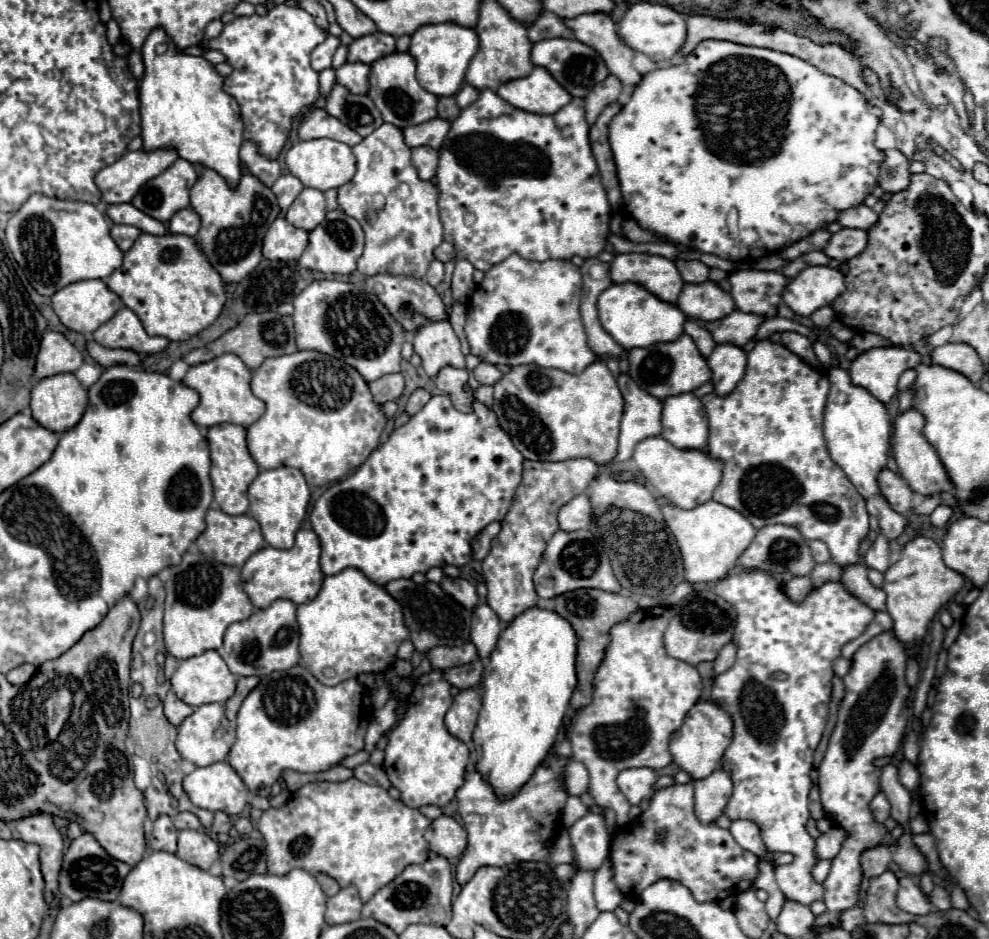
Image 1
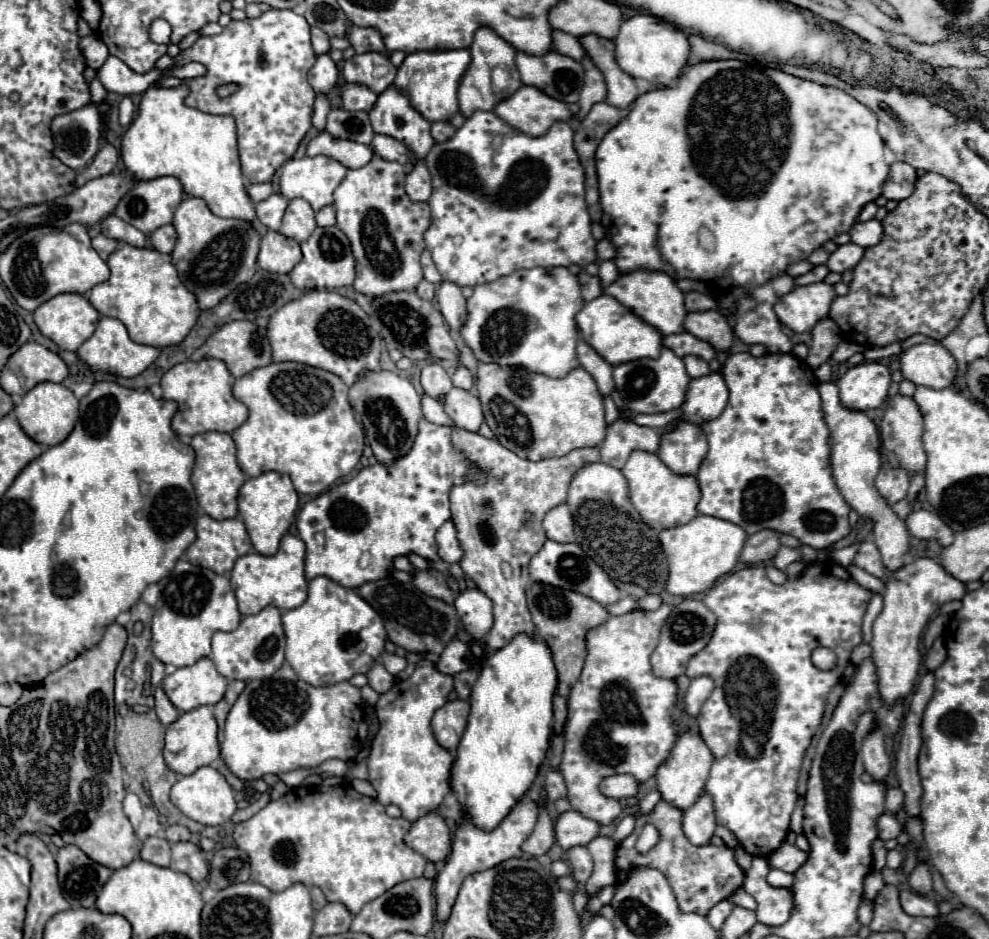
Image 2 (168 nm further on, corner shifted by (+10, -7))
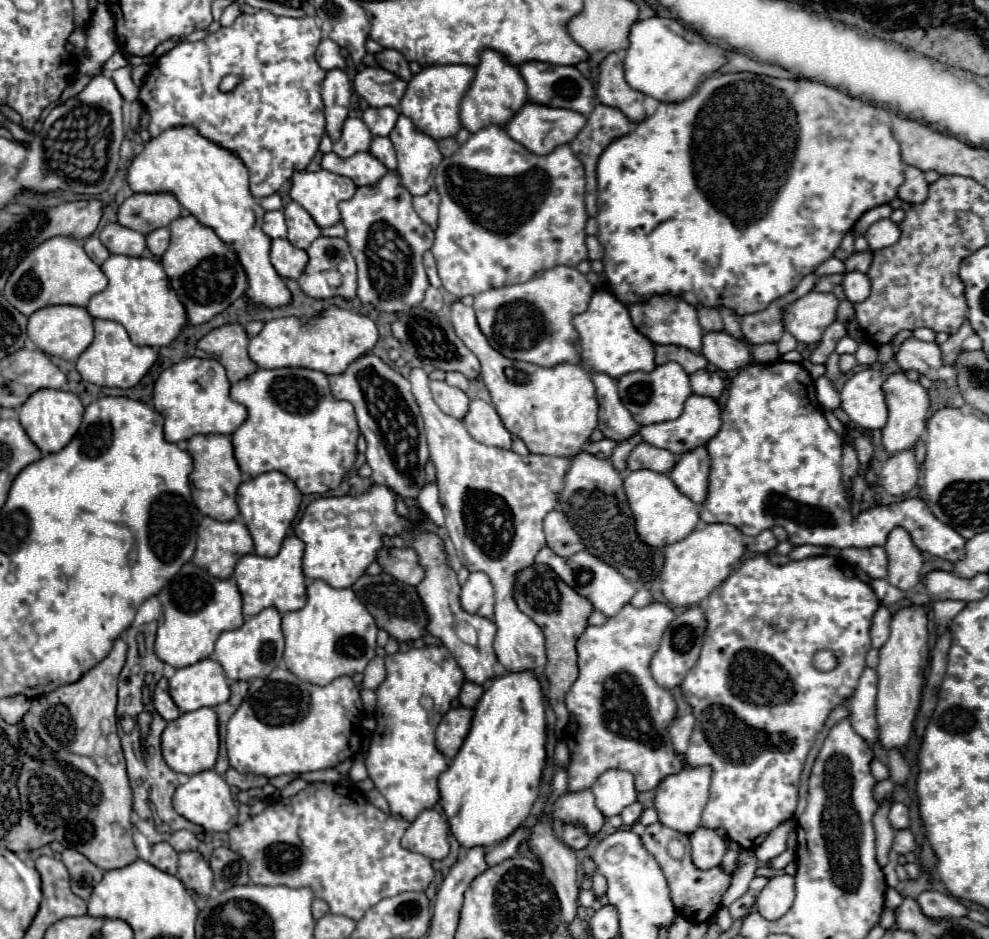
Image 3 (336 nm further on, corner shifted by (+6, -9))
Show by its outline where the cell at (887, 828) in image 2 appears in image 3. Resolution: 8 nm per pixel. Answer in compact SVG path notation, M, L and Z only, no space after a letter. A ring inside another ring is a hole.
M904 828L904 830L896 830L894 834L894 844L892 844L892 850L898 852L898 854L908 854L916 848L916 840L914 840L914 834Z

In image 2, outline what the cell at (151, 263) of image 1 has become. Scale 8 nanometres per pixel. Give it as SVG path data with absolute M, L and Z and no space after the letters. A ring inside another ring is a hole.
M120 244L106 264L110 268L110 278L86 294L100 316L120 320L134 342L154 348L178 344L188 336L200 310L194 302L194 294L182 286L168 254L160 254L154 248Z

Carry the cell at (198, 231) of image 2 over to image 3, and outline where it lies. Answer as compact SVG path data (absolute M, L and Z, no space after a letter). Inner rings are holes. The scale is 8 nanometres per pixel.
M180 216L170 224L170 232L170 246L162 256L164 270L188 312L188 322L204 324L226 310L236 298L246 292L246 272L242 264L238 264L238 254L226 242L218 240L212 228L206 228L206 224L198 224L196 216Z

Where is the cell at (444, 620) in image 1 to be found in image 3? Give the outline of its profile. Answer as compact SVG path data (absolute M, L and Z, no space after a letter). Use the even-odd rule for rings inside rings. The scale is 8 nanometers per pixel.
M384 572L378 576L364 574L362 578L354 582L352 590L362 600L362 604L368 608L368 612L376 618L378 628L386 630L398 642L412 642L428 634L428 614L414 586L406 586Z

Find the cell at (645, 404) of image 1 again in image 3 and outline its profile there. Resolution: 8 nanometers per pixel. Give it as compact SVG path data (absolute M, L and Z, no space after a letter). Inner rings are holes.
M640 442L630 454L628 454L628 470L640 470L640 468L650 468L656 472L670 472L674 466L676 458L672 452L664 448L654 448L646 442Z

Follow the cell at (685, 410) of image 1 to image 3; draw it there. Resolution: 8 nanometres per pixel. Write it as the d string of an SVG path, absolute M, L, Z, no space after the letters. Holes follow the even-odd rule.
M698 446L690 452L678 454L676 464L668 476L674 480L678 490L686 494L690 500L704 502L708 490L708 470L710 456L704 446Z

